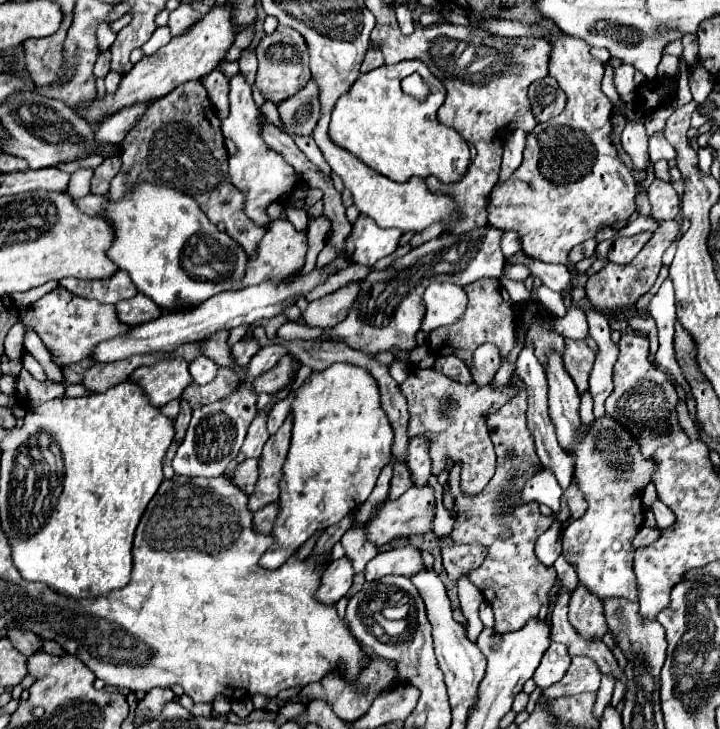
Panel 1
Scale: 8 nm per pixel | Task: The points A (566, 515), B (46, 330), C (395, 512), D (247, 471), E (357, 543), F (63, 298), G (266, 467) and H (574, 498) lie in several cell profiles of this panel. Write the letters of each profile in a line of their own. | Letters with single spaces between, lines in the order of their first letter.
A H
B F
C
D
E
G

